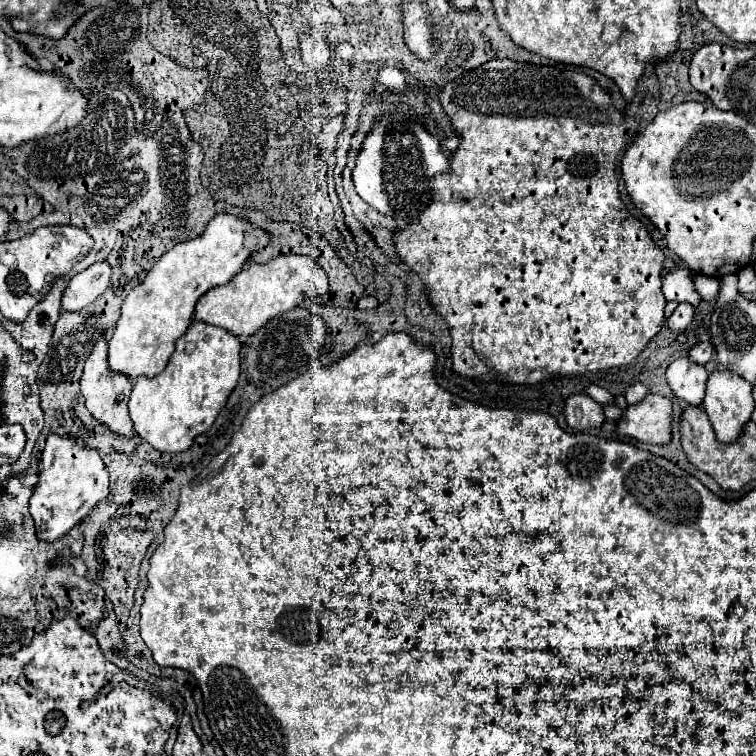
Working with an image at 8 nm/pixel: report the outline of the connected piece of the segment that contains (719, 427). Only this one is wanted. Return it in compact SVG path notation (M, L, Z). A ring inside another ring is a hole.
M715 371L707 381L707 395L703 407L709 415L709 421L715 429L715 435L721 443L735 443L743 433L743 427L749 423L755 409L755 399L751 397L751 385L731 371Z

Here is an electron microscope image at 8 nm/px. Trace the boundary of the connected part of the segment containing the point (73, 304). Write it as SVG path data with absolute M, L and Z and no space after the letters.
M107 261L95 263L95 265L87 267L85 271L77 273L63 291L61 309L79 311L79 309L87 307L91 301L95 301L107 289L109 277L111 277L111 267Z

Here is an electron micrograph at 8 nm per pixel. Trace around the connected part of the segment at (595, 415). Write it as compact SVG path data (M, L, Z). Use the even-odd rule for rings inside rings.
M573 395L565 401L565 419L571 429L587 431L599 429L605 421L605 415L603 407L589 395Z

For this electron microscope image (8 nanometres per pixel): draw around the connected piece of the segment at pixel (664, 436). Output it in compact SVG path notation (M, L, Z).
M647 395L641 403L629 405L623 419L617 421L617 433L651 445L671 441L673 401L661 395Z

